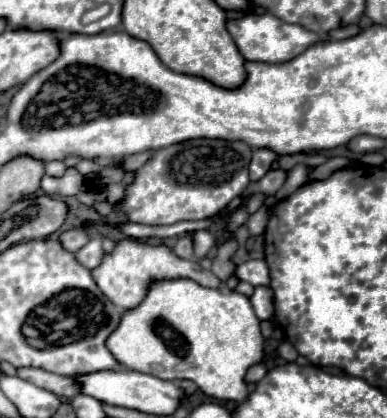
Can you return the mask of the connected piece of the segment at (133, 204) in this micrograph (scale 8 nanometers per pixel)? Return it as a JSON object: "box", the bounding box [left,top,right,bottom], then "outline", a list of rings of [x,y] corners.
{"box":[115,140,251,224],"outline":[[[187,140],[155,152],[155,156],[135,172],[135,182],[125,188],[125,198],[115,204],[115,210],[123,210],[129,222],[139,224],[175,224],[181,220],[203,220],[219,214],[233,198],[237,198],[249,186],[249,162],[251,146],[245,142],[227,140]]]}

